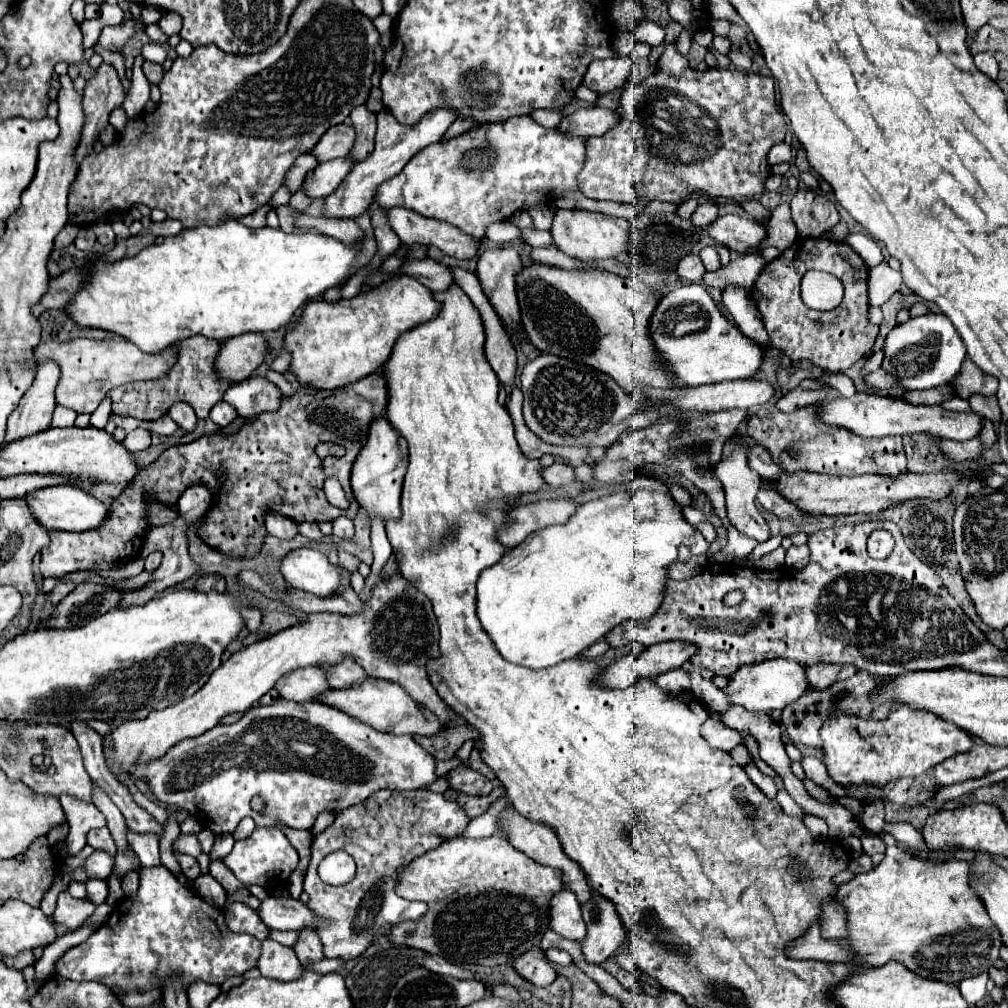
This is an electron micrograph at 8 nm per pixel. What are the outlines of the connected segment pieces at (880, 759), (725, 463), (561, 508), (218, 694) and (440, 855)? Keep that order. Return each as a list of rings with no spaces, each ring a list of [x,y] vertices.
[[[906,705],[896,707],[892,711],[892,717],[886,717],[884,721],[866,721],[862,717],[848,715],[848,713],[836,709],[824,721],[824,725],[820,729],[820,737],[822,737],[820,751],[824,757],[826,771],[838,785],[844,785],[844,787],[850,787],[850,785],[886,787],[890,781],[898,781],[902,777],[920,777],[926,771],[930,771],[932,767],[936,767],[938,763],[942,763],[944,759],[948,759],[950,755],[968,751],[972,747],[972,737],[968,733],[964,733],[960,727],[956,727],[954,723],[950,723],[930,711],[916,711]]]
[[[732,433],[730,435],[730,439],[728,439],[728,443],[732,443],[736,449],[732,449],[732,453],[728,455],[728,457],[722,457],[716,465],[714,465],[714,473],[716,473],[716,477],[722,481],[722,487],[724,487],[724,493],[726,493],[726,511],[728,511],[728,519],[730,519],[730,523],[740,531],[740,533],[744,533],[744,535],[748,535],[748,537],[752,537],[752,539],[756,539],[756,541],[766,541],[766,539],[770,539],[770,533],[768,533],[768,527],[766,527],[766,523],[764,523],[764,519],[762,519],[762,515],[758,513],[758,509],[756,509],[756,493],[758,493],[758,489],[760,489],[760,485],[762,485],[762,479],[760,479],[760,475],[754,471],[754,469],[750,469],[750,465],[748,465],[748,453],[746,453],[746,449],[748,449],[748,441],[740,435],[740,433]]]
[[[568,497],[540,499],[528,505],[518,505],[510,511],[510,523],[500,533],[500,541],[512,549],[520,545],[530,533],[556,523],[566,523],[580,505]]]
[[[394,575],[388,581],[376,585],[364,613],[360,615],[346,617],[310,613],[308,621],[300,623],[298,627],[288,627],[270,639],[248,645],[222,663],[210,675],[206,685],[192,697],[186,697],[162,711],[152,711],[146,719],[124,721],[120,727],[116,727],[110,735],[110,747],[104,747],[104,757],[110,759],[120,771],[130,775],[132,765],[150,763],[164,757],[176,743],[204,735],[228,713],[244,713],[254,703],[258,703],[262,695],[274,689],[280,677],[302,667],[326,663],[338,665],[340,655],[358,663],[370,677],[398,683],[418,703],[430,707],[438,717],[444,719],[444,723],[450,723],[456,715],[438,697],[428,679],[428,671],[424,669],[426,661],[438,653],[438,625],[430,601],[424,595],[412,595],[416,595],[416,591],[410,589],[410,585],[400,575]]]
[[[492,835],[486,839],[468,839],[468,837],[452,837],[446,839],[440,847],[428,851],[426,855],[420,855],[418,859],[414,859],[406,869],[402,869],[400,875],[400,883],[398,883],[398,893],[404,899],[418,899],[418,901],[426,901],[428,903],[428,913],[418,919],[418,923],[404,923],[404,927],[394,927],[394,931],[390,931],[390,941],[394,943],[402,943],[408,947],[418,947],[430,955],[440,955],[446,961],[454,963],[454,965],[488,965],[488,967],[496,967],[496,965],[504,965],[504,963],[512,963],[518,955],[522,955],[524,951],[540,945],[542,935],[550,929],[550,899],[552,895],[556,895],[558,891],[564,889],[564,881],[562,881],[562,871],[560,869],[552,869],[552,867],[544,867],[540,863],[536,863],[534,859],[526,857],[522,851],[518,851],[516,847],[510,845],[508,837],[502,835]]]

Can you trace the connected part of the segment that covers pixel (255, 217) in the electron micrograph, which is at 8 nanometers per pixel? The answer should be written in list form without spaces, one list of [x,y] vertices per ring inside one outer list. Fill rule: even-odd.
[[[266,203],[266,205],[262,205],[260,209],[256,209],[254,213],[252,213],[252,217],[246,217],[246,219],[240,219],[242,223],[246,223],[248,227],[264,227],[266,225],[266,213],[270,211],[270,205]]]

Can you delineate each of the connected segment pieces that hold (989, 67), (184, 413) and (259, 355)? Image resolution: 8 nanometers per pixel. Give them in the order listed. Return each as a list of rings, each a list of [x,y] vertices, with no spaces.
[[[984,51],[984,53],[976,53],[974,55],[974,63],[976,67],[988,75],[990,79],[996,79],[998,77],[998,61],[994,59],[994,55],[990,51]]]
[[[184,401],[174,403],[174,405],[168,409],[168,417],[174,419],[184,431],[192,431],[194,425],[196,425],[196,419],[198,419],[196,413],[194,413],[194,409],[192,409],[188,403],[184,403]]]
[[[244,333],[230,337],[222,345],[222,355],[218,355],[218,373],[234,379],[234,383],[244,381],[262,363],[266,351],[268,341],[264,335]]]

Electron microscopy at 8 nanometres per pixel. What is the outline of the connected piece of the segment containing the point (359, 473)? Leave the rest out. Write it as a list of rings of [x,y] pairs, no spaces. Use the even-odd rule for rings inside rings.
[[[378,419],[374,427],[370,427],[370,439],[366,447],[360,451],[354,471],[352,471],[352,491],[360,509],[366,511],[368,519],[382,519],[384,523],[394,519],[398,521],[402,515],[400,509],[400,489],[402,479],[408,467],[408,447],[406,441],[390,427],[386,419]]]

